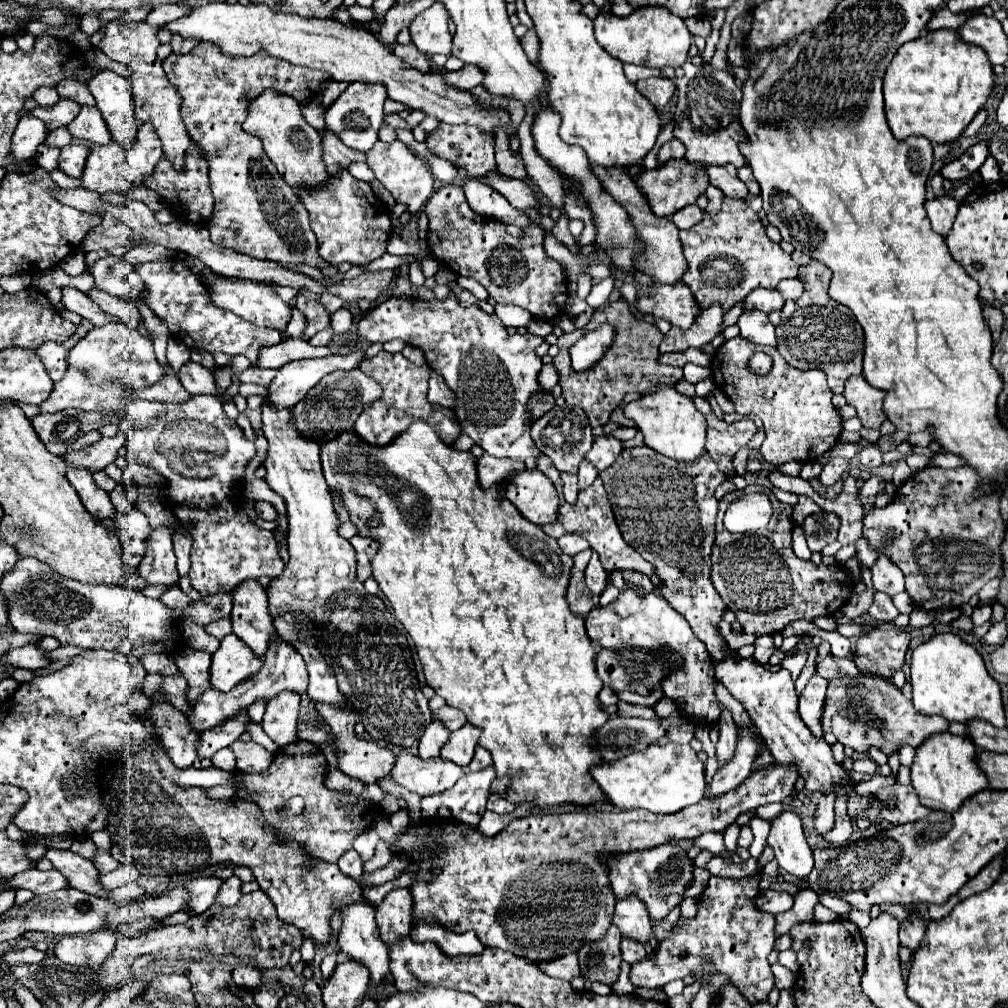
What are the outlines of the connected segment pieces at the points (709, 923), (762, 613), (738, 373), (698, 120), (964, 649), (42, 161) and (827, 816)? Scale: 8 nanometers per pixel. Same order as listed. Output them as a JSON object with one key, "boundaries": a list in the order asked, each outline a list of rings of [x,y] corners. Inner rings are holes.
{"boundaries":[[[[710,877],[708,887],[698,897],[698,915],[694,919],[684,919],[666,941],[660,943],[656,959],[632,965],[630,983],[634,987],[658,987],[686,975],[696,977],[702,985],[708,985],[712,975],[724,973],[728,981],[738,987],[738,991],[754,1005],[768,999],[768,993],[774,989],[774,975],[770,971],[768,955],[774,949],[774,917],[756,909],[756,895],[760,891],[760,877],[748,879],[728,879],[728,877]],[[712,965],[706,975],[706,967]]],[[[750,485],[746,491],[763,492],[768,496],[774,507],[774,525],[768,525],[760,537],[746,533],[746,537],[740,539],[740,535],[730,533],[724,527],[722,517],[742,491],[732,491],[720,501],[712,549],[712,581],[726,607],[736,615],[744,631],[756,637],[782,631],[788,623],[798,619],[812,621],[820,615],[834,615],[850,597],[850,573],[838,565],[814,565],[812,561],[798,559],[792,551],[792,507],[776,501],[772,491],[760,485]]],[[[742,337],[726,341],[712,357],[712,379],[722,381],[720,387],[734,403],[736,413],[752,413],[764,423],[766,439],[760,447],[760,455],[766,463],[774,467],[790,461],[814,463],[814,459],[820,459],[836,445],[842,431],[842,419],[830,401],[832,391],[826,383],[826,375],[820,369],[800,373],[780,357],[776,347],[762,347],[762,351],[774,359],[774,365],[770,375],[758,377],[746,367],[750,355],[756,351],[760,351],[760,345],[750,345],[750,341]]],[[[690,61],[684,65],[684,77],[676,79],[678,105],[674,113],[674,137],[686,147],[686,161],[700,165],[746,165],[744,155],[738,149],[738,141],[744,141],[744,129],[738,121],[742,91],[736,79],[726,71],[712,69],[710,65],[696,67]]],[[[938,633],[912,651],[910,685],[912,703],[922,715],[942,715],[958,723],[984,719],[994,727],[1006,727],[1000,685],[986,671],[980,653],[954,633]]],[[[42,143],[42,145],[38,147],[38,151],[36,151],[34,161],[36,161],[36,165],[40,165],[42,169],[52,171],[52,169],[56,169],[56,167],[58,167],[58,151]]],[[[832,789],[830,793],[820,795],[820,799],[818,799],[818,809],[814,813],[814,827],[820,835],[828,833],[834,825],[834,797],[836,797],[836,793]]]]}

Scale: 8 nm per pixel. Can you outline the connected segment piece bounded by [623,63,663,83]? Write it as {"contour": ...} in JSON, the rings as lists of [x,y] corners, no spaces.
{"contour":[[[624,63],[623,69],[626,77],[633,83],[636,83],[641,79],[647,79],[650,77],[663,78],[663,75],[660,72],[660,70],[655,68],[648,68],[648,67],[638,66],[630,63]]]}

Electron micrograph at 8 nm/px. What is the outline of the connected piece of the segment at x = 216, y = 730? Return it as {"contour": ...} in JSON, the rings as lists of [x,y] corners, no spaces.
{"contour":[[[240,713],[238,717],[232,717],[226,723],[216,725],[216,727],[208,729],[206,733],[202,733],[198,749],[196,749],[198,757],[208,757],[210,759],[216,751],[220,751],[222,747],[228,747],[232,741],[236,741],[244,733],[248,723],[250,721],[248,721],[246,713]]]}

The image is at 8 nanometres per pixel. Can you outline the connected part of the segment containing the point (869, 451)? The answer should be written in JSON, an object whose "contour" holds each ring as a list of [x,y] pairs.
{"contour":[[[868,445],[866,449],[860,451],[860,463],[866,467],[866,469],[874,469],[882,463],[882,451],[876,449],[874,445]]]}

